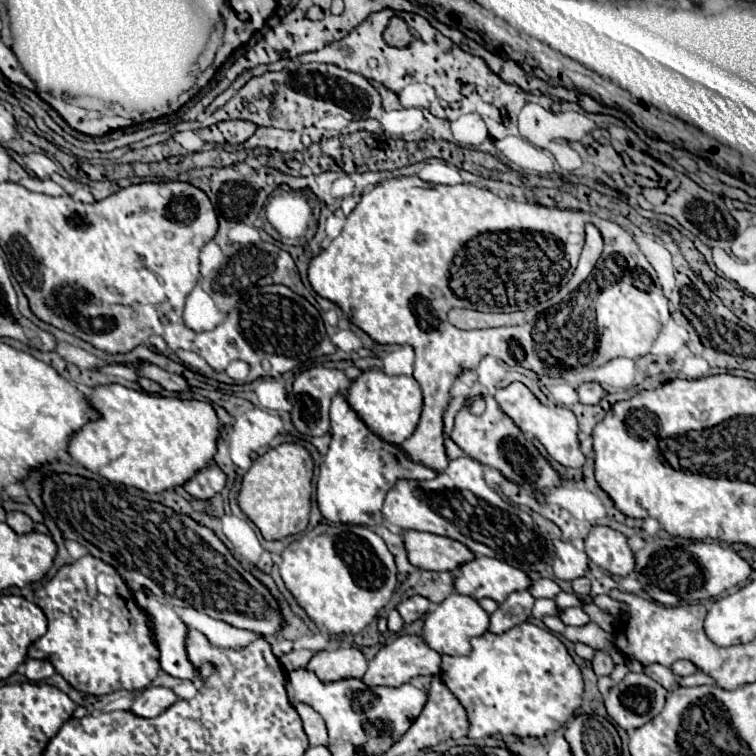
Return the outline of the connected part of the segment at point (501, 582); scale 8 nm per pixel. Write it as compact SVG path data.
M478 556L476 560L460 566L460 576L456 578L454 586L456 592L466 594L474 600L492 598L502 604L510 592L530 590L532 580L526 572L502 560Z

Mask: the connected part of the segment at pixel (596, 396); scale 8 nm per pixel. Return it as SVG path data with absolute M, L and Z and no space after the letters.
M588 382L588 384L582 384L578 390L578 396L580 396L580 402L584 404L598 404L604 396L604 388L596 382Z

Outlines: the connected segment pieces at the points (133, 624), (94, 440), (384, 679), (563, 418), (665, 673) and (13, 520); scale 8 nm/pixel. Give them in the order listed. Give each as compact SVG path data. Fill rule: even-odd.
M88 554L74 564L62 566L52 580L38 586L34 592L34 604L44 612L48 618L48 632L38 638L30 648L30 658L48 658L58 674L64 676L68 684L72 684L76 690L86 694L110 694L116 690L144 690L150 686L150 682L160 674L160 652L154 642L154 632L150 630L150 618L148 614L136 604L132 590L126 586L126 582L118 576L118 572L102 562L100 558ZM104 572L110 574L116 582L116 594L114 596L102 596L96 590L96 576Z
M120 384L98 386L94 388L92 396L88 396L88 400L102 414L102 418L88 422L82 430L78 430L70 440L68 452L84 468L104 476L110 482L132 486L150 494L174 490L176 486L184 486L196 472L208 468L210 466L208 460L212 460L216 454L220 424L214 408L208 402L146 394L146 392L124 388Z
M400 634L392 642L386 642L380 652L368 660L368 670L362 682L368 686L400 686L410 678L424 674L422 656L428 646L416 634Z
M512 382L512 384L504 386L504 388L498 388L494 398L500 404L500 408L512 418L512 422L522 430L522 434L524 436L534 436L538 442L542 442L546 452L558 464L562 464L566 468L582 468L584 466L586 458L580 452L580 442L576 438L578 422L576 422L576 416L568 408L542 404L522 382Z
M650 664L644 668L644 674L648 674L650 678L654 678L658 684L662 684L666 690L672 688L676 682L678 682L678 676L670 670L670 668L664 668L660 664Z
M8 512L6 524L16 532L16 534L28 534L34 530L34 522L28 514L24 512Z

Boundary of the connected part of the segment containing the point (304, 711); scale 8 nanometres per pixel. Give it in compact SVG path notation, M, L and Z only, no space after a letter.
M296 704L294 708L296 708L296 712L298 712L300 718L302 718L304 732L306 732L306 736L308 736L310 744L312 744L312 746L326 744L328 732L326 732L326 726L324 726L324 720L320 718L320 714L311 709L308 704Z

